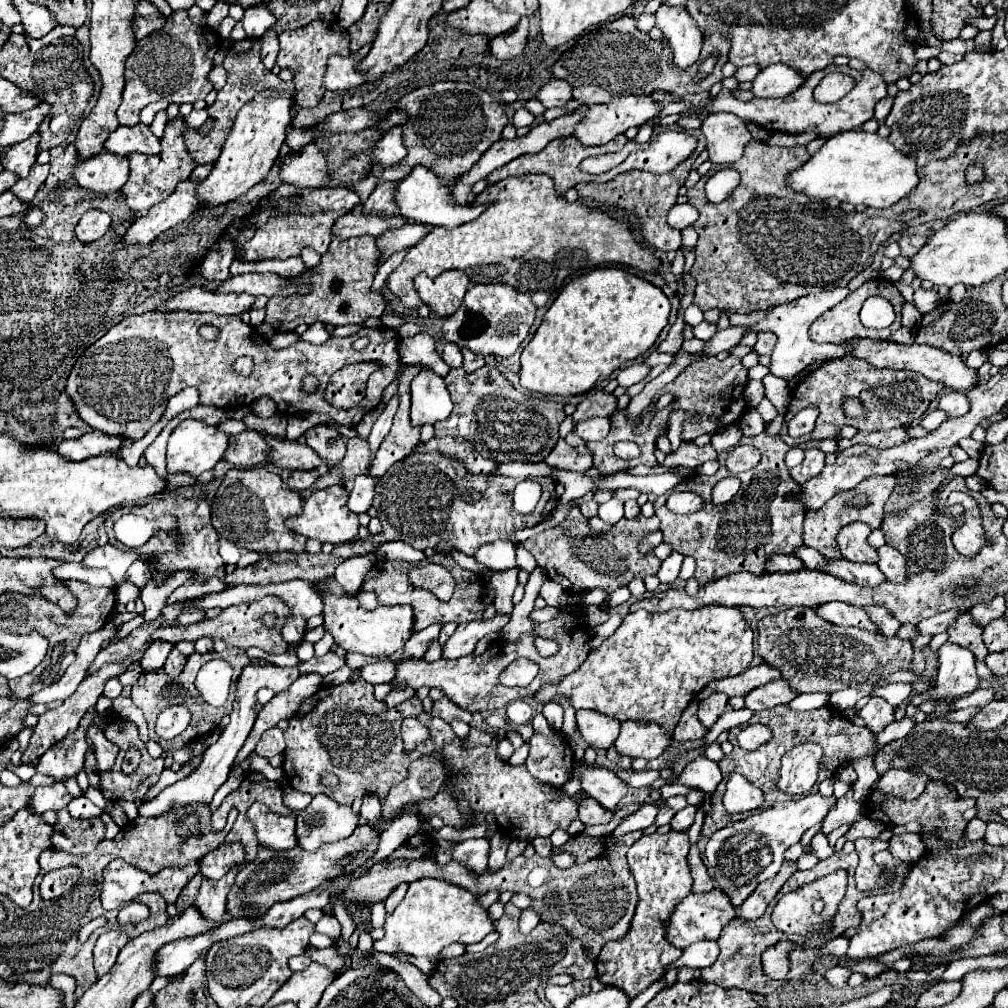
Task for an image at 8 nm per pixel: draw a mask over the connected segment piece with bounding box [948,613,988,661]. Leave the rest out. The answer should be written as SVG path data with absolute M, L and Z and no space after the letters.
M960 615L960 619L956 619L956 623L952 623L952 627L948 627L948 643L956 643L960 647L970 649L976 659L984 661L988 655L988 649L982 641L982 627L972 623L970 615Z

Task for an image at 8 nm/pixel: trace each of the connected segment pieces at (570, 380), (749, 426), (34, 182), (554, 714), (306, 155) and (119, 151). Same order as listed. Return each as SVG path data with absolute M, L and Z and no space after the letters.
M604 267L574 277L548 307L538 331L520 355L520 385L526 391L544 395L580 395L590 391L598 379L608 379L624 361L646 353L660 331L666 327L670 315L670 301L664 291L650 281L636 277L618 267Z
M749 409L743 416L740 428L742 428L743 435L753 437L765 430L765 422L761 415L755 409Z
M32 165L32 171L28 177L24 179L18 179L14 185L12 185L12 193L18 197L18 199L24 199L24 203L30 203L36 195L36 191L40 189L40 185L44 183L44 179L48 177L48 171L50 171L50 165Z
M556 703L544 705L542 714L546 717L548 724L554 729L560 729L563 725L563 709Z
M308 143L302 151L290 155L280 171L282 181L298 187L322 187L328 179L328 161L316 143Z
M120 125L104 143L104 149L116 155L128 155L128 153L146 153L156 155L160 153L160 139L150 131L148 125L134 125L124 127Z

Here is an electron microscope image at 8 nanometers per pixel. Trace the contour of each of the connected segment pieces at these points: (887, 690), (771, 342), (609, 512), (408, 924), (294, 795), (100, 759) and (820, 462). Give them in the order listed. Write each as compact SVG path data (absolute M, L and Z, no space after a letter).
M892 683L892 685L886 685L886 687L876 687L874 691L871 691L870 695L878 695L878 697L886 699L892 707L896 707L902 701L906 701L910 693L912 693L910 683Z
M758 331L756 337L758 337L758 341L754 345L754 351L758 355L770 355L774 345L776 345L776 335L772 335L770 331Z
M610 499L608 503L600 505L598 517L600 517L604 523L608 523L608 525L618 523L618 521L624 517L624 503L618 501L618 499Z
M418 879L418 881L410 883L402 903L392 913L386 913L384 937L376 941L376 951L382 951L382 953L398 953L398 951L402 951L402 953L410 953L414 957L438 957L438 953L444 947L448 947L450 943L456 943L456 941L464 943L464 945L478 943L492 931L494 931L492 921L488 919L486 909L478 907L474 893L470 893L470 891L458 887L458 885L446 883L446 881Z
M300 791L284 793L284 801L286 801L286 805L288 805L288 807L292 807L294 811L301 811L304 807L308 807L312 799L312 795L308 795L308 793L302 793Z
M96 725L88 727L88 737L92 739L92 743L96 747L96 769L98 769L98 773L110 771L112 769L112 763L116 761L118 747L112 741L108 741L104 737L104 733Z
M808 449L806 459L800 465L796 465L794 469L790 469L790 475L796 483L804 485L808 479L820 475L822 469L824 469L824 453L818 449Z

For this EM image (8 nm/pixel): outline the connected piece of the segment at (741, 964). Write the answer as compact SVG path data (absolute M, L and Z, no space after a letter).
M768 911L756 919L756 921L742 921L742 919L734 919L730 925L724 927L718 945L720 945L720 955L716 959L716 963L712 967L702 969L700 981L704 983L716 983L720 987L740 987L740 989L748 989L760 995L766 995L770 991L774 991L778 987L778 981L772 981L764 969L762 969L762 953L764 949L768 949L770 945L778 943L782 939L782 933L772 927L772 921L768 919Z

